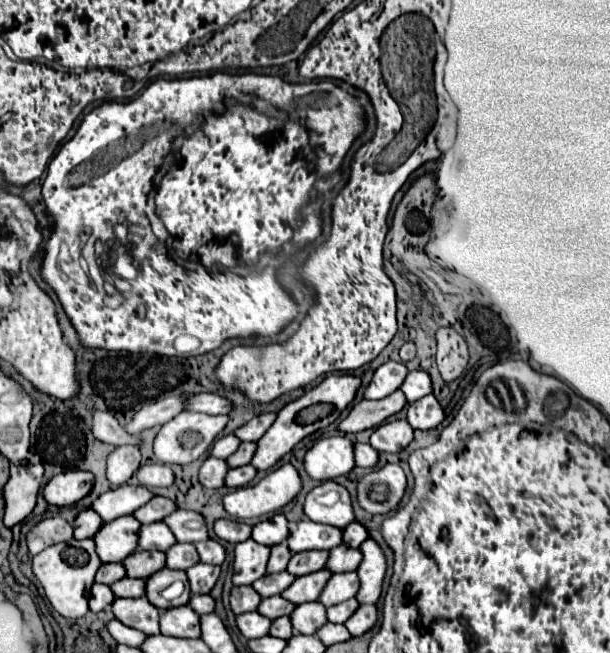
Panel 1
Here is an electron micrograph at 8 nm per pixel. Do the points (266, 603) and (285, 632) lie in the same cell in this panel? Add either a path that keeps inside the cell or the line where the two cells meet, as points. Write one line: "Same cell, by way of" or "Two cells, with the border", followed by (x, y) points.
Two cells, with the border (272, 621), (275, 620), (275, 618), (290, 615)

